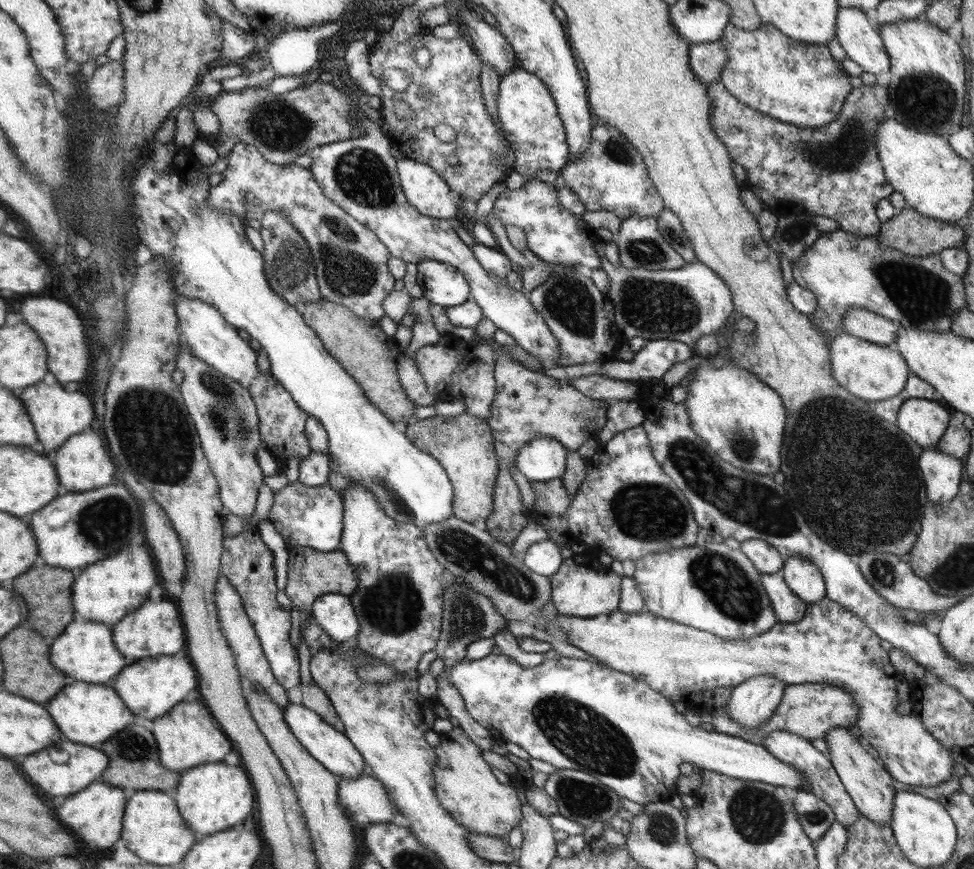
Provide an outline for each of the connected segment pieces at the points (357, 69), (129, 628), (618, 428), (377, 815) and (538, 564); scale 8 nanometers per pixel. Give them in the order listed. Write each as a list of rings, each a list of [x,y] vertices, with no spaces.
[[[358,38],[356,42],[348,42],[345,48],[347,54],[344,54],[344,60],[354,83],[360,86],[367,96],[380,96],[382,94],[380,80],[370,73],[370,63],[368,63],[370,47],[366,41]]]
[[[170,600],[146,602],[134,613],[127,614],[111,629],[114,631],[115,646],[125,656],[128,665],[136,660],[142,661],[142,658],[172,656],[184,648],[183,622],[180,622],[178,608]]]
[[[633,400],[616,401],[609,406],[607,424],[604,425],[596,440],[601,444],[606,444],[616,434],[642,425],[644,420],[646,420],[646,414],[642,406]]]
[[[360,773],[356,778],[340,778],[339,801],[344,810],[348,811],[348,815],[352,817],[352,821],[356,821],[361,828],[370,823],[391,822],[399,814],[383,782],[374,775],[366,773]]]
[[[550,540],[536,542],[528,548],[522,562],[530,571],[551,578],[563,565],[560,546]]]

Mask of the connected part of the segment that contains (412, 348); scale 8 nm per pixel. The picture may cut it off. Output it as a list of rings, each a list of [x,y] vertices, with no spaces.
[[[412,297],[405,314],[415,314],[416,322],[411,326],[412,341],[404,349],[404,355],[412,357],[415,352],[426,345],[436,345],[442,335],[437,332],[430,312],[430,301],[426,297]]]

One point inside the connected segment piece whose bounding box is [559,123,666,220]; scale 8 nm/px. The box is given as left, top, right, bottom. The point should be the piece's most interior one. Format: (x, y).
(612, 175)

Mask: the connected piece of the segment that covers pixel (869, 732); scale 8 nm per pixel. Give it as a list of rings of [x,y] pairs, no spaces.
[[[824,598],[812,605],[808,605],[808,610],[806,610],[805,615],[796,622],[782,622],[778,621],[770,630],[753,636],[752,638],[736,638],[734,640],[724,640],[723,638],[717,637],[714,634],[710,634],[706,631],[701,631],[685,624],[678,624],[672,619],[660,618],[650,612],[638,612],[638,614],[628,614],[628,612],[620,612],[616,610],[612,614],[604,614],[598,617],[592,618],[580,618],[574,616],[564,616],[564,614],[558,614],[555,620],[553,621],[553,626],[558,628],[555,633],[562,631],[568,643],[580,650],[584,650],[596,658],[598,662],[604,662],[607,667],[611,667],[613,670],[631,675],[632,678],[639,679],[640,681],[647,683],[648,686],[654,687],[660,694],[667,696],[673,703],[675,702],[685,702],[691,703],[693,697],[700,693],[702,690],[712,690],[718,689],[720,686],[738,686],[741,683],[746,682],[746,680],[752,677],[774,677],[778,681],[785,682],[788,684],[806,684],[806,683],[824,683],[834,686],[839,686],[845,691],[850,691],[854,700],[859,706],[859,717],[857,718],[857,726],[854,728],[858,732],[860,731],[863,736],[863,741],[868,741],[879,754],[880,762],[886,767],[886,770],[891,774],[891,777],[894,781],[903,782],[904,784],[910,784],[912,786],[924,786],[924,788],[930,788],[930,786],[938,786],[940,783],[949,780],[952,776],[953,769],[952,766],[955,766],[955,762],[951,759],[952,750],[942,746],[932,734],[930,734],[925,726],[922,724],[921,718],[919,715],[898,715],[896,713],[896,706],[900,703],[897,697],[897,684],[899,683],[901,677],[893,671],[892,664],[888,657],[889,650],[884,649],[880,645],[881,638],[872,632],[863,623],[863,620],[856,616],[855,614],[850,613],[848,609],[842,607],[840,604]]]

